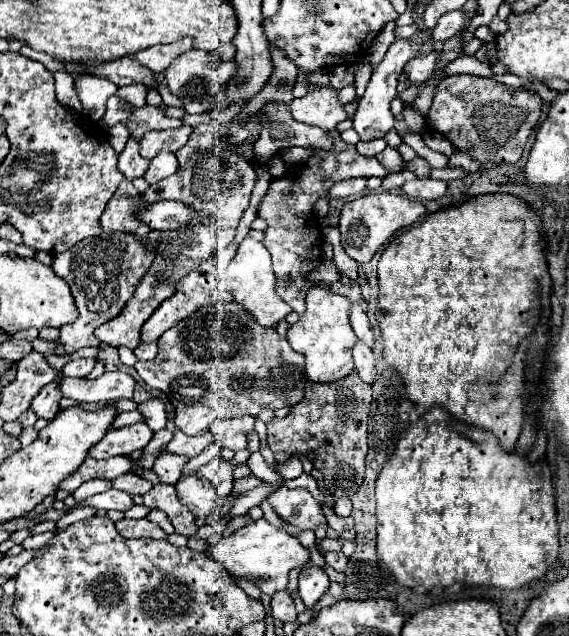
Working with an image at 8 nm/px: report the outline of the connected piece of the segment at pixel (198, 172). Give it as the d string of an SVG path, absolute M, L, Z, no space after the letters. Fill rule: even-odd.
M212 121L194 127L188 143L176 151L178 159L178 171L164 181L158 181L156 185L150 185L150 189L144 193L144 199L148 201L160 201L160 199L174 199L180 201L192 209L196 209L202 215L200 225L188 227L186 233L177 231L152 230L148 235L148 249L156 251L156 257L152 261L152 267L146 271L146 275L140 279L140 285L136 287L132 299L124 305L124 309L104 325L100 325L94 335L100 339L100 343L110 347L130 347L136 349L140 345L140 329L144 321L160 307L164 299L168 299L170 285L172 291L184 279L190 271L194 271L200 261L206 261L216 249L228 247L234 241L236 227L248 207L250 193L256 185L256 173L244 157L238 153L232 153L222 147L212 147Z

